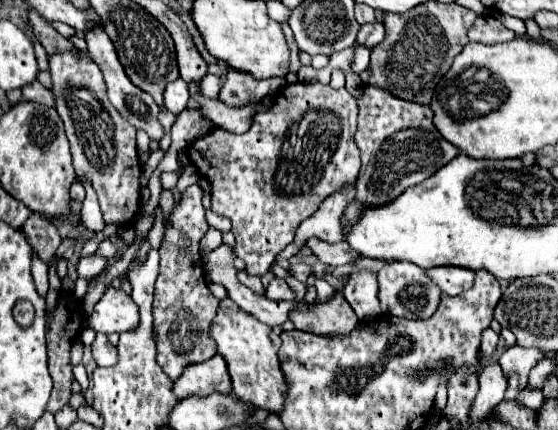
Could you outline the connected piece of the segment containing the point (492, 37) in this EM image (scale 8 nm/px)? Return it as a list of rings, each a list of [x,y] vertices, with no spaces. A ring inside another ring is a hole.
[[[478,16],[474,26],[468,30],[470,42],[482,42],[482,44],[498,44],[514,40],[516,34],[508,30],[500,20],[494,16]]]

